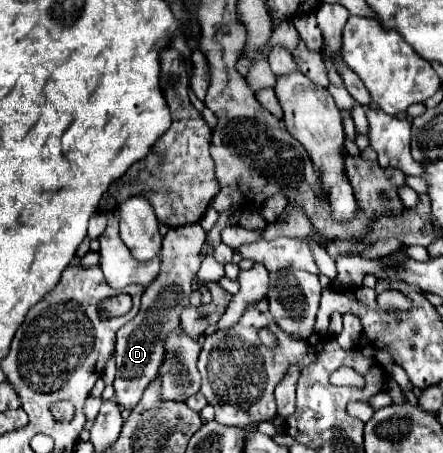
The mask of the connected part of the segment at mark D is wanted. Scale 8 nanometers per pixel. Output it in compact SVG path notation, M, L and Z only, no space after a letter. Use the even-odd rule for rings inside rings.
M201 225L191 227L177 227L169 229L169 233L163 237L163 249L161 249L161 271L157 279L147 285L141 309L135 319L131 319L127 325L121 327L117 333L117 379L115 379L115 397L117 403L125 409L135 407L135 403L141 399L145 387L155 379L159 367L165 359L165 341L167 335L175 329L179 329L179 315L183 309L191 307L191 293L193 293L193 279L201 265L201 247L205 243L205 231Z

